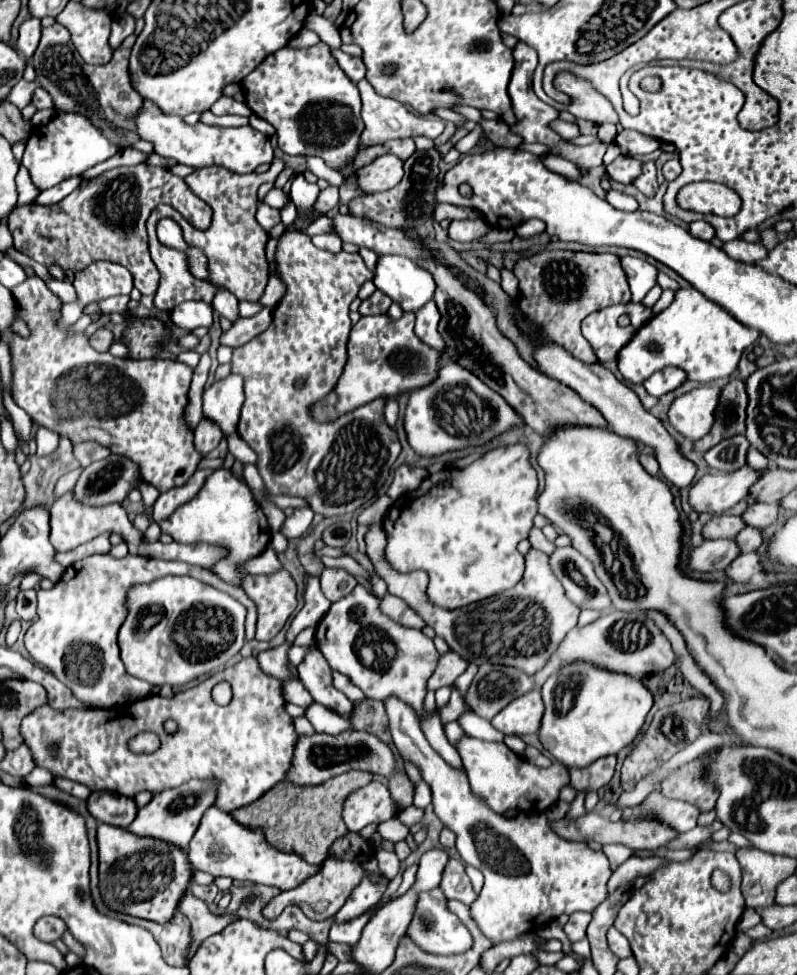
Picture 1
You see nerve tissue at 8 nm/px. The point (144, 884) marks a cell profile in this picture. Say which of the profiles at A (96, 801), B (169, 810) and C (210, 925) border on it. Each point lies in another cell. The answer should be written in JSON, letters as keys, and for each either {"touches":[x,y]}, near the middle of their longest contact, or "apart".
{"A":{"touches":[113,825]},"B":{"touches":[156,838]},"C":{"touches":[182,898]}}

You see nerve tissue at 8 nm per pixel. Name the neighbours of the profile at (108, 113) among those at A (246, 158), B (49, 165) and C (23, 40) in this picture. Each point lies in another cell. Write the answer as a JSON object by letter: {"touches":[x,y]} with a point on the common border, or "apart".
{"A":{"touches":[132,120]},"B":{"touches":[93,123]},"C":{"touches":[38,43]}}

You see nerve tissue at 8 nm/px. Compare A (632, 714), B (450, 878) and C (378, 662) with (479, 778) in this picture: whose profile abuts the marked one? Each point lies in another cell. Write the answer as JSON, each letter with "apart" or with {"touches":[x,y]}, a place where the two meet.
{"A":{"touches":[562,764]},"B":"apart","C":{"touches":[459,757]}}

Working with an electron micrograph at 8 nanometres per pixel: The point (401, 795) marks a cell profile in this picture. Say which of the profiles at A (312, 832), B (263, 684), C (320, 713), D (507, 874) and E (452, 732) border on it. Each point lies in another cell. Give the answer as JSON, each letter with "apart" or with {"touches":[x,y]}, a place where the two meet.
{"A":{"touches":[330,777]},"B":{"touches":[292,759]},"C":{"touches":[333,734]},"D":{"touches":[396,752]},"E":"apart"}

